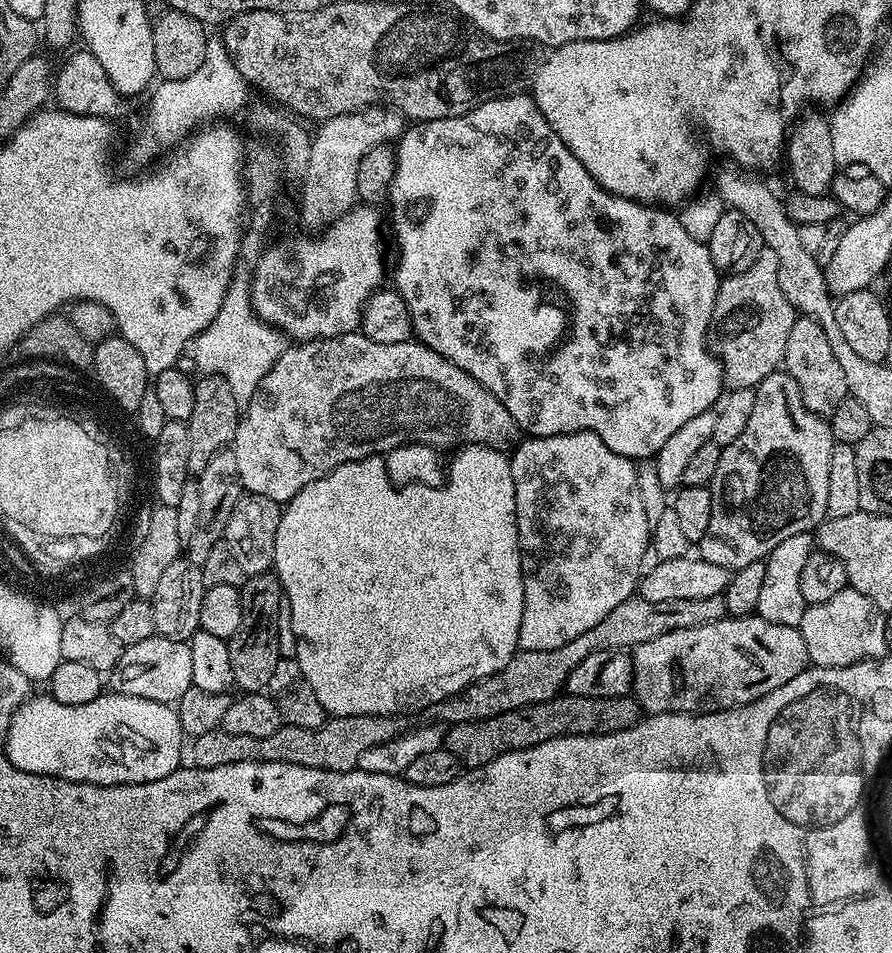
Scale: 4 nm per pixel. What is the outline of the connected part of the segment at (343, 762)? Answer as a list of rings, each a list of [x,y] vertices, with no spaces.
[[[397,714],[395,716],[334,716],[329,718],[325,724],[318,726],[317,728],[303,728],[302,726],[294,726],[293,724],[284,724],[278,730],[274,730],[274,734],[269,734],[267,738],[253,738],[247,734],[230,734],[225,732],[223,727],[210,730],[206,734],[195,737],[190,744],[190,752],[192,748],[192,760],[191,763],[197,768],[213,768],[214,766],[230,766],[234,762],[286,762],[287,764],[293,764],[294,766],[306,766],[307,768],[313,768],[314,770],[330,770],[331,772],[351,772],[356,768],[358,758],[362,758],[362,753],[365,750],[370,750],[370,746],[382,746],[386,742],[390,742],[395,736],[403,736],[410,727],[409,717],[404,714]]]

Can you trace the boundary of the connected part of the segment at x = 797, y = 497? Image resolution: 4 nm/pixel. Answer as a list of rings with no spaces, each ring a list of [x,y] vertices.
[[[783,370],[771,372],[769,376],[762,378],[762,382],[756,385],[754,391],[754,406],[750,410],[750,418],[746,422],[745,429],[742,430],[738,438],[720,449],[718,470],[714,470],[714,478],[710,485],[712,489],[710,526],[706,526],[706,534],[698,542],[700,559],[706,562],[714,562],[714,566],[722,566],[729,570],[750,566],[750,562],[764,560],[774,550],[774,546],[778,546],[778,542],[786,542],[786,538],[790,538],[794,534],[812,532],[828,516],[828,511],[826,510],[826,485],[830,479],[830,450],[834,443],[829,421],[825,417],[814,414],[806,406],[806,402],[802,402],[802,390],[798,390],[798,382],[794,382],[794,378],[790,378],[788,372]]]

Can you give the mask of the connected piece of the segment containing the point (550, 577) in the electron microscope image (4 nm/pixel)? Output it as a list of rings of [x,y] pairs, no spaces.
[[[593,432],[524,438],[515,445],[510,459],[524,579],[520,648],[526,652],[558,650],[558,646],[574,642],[578,634],[594,630],[614,606],[622,606],[637,591],[645,567],[644,555],[650,552],[650,529],[639,493],[638,468],[628,457],[614,454]]]

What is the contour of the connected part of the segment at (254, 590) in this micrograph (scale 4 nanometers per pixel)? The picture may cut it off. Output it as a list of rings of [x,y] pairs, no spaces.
[[[269,570],[249,576],[240,585],[240,597],[242,598],[242,622],[238,625],[238,630],[228,639],[228,649],[230,650],[230,670],[234,670],[233,685],[241,693],[264,692],[270,682],[270,674],[274,674],[274,666],[282,659],[280,652],[280,616],[282,620],[282,589],[280,580],[275,571]]]

